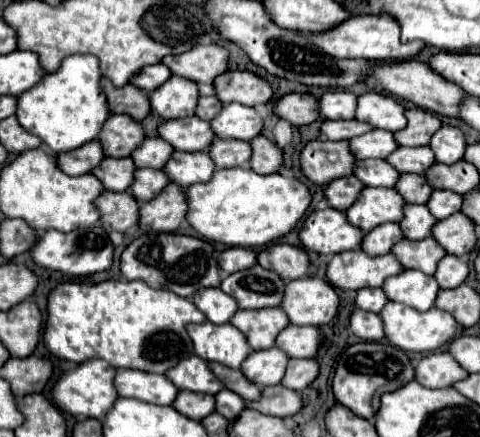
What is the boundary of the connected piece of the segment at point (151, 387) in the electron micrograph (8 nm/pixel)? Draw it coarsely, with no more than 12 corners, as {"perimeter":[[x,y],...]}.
{"perimeter":[[119,369],[119,397],[171,405],[179,393],[167,377]]}

